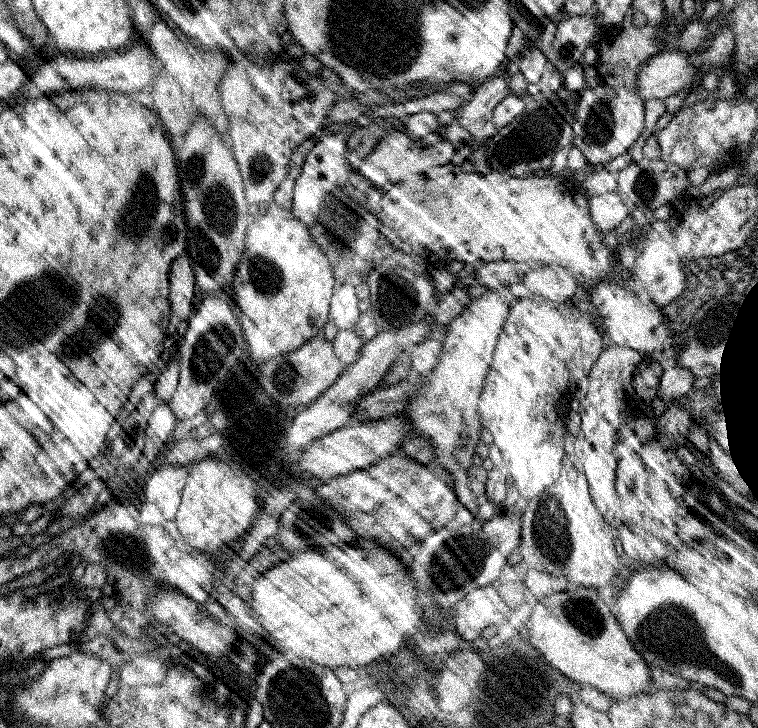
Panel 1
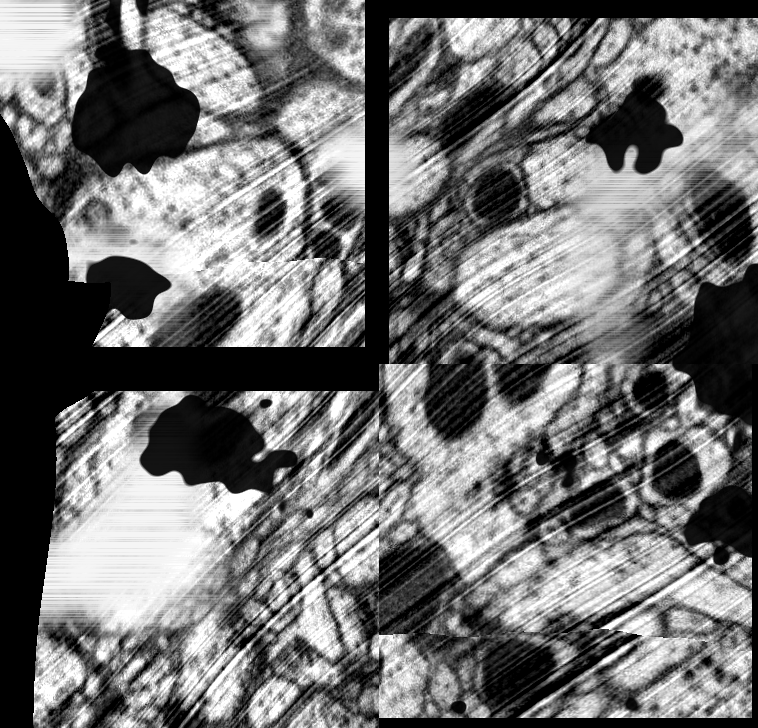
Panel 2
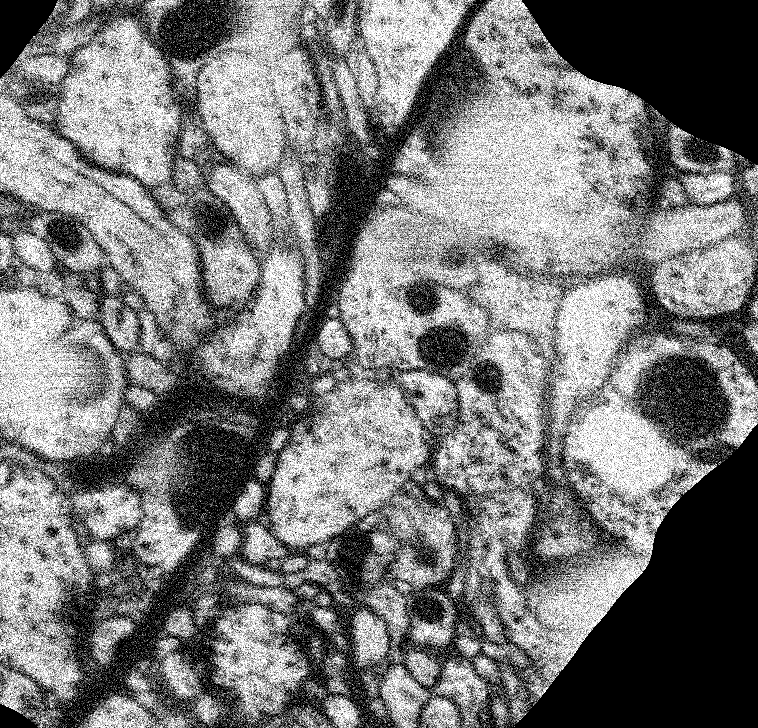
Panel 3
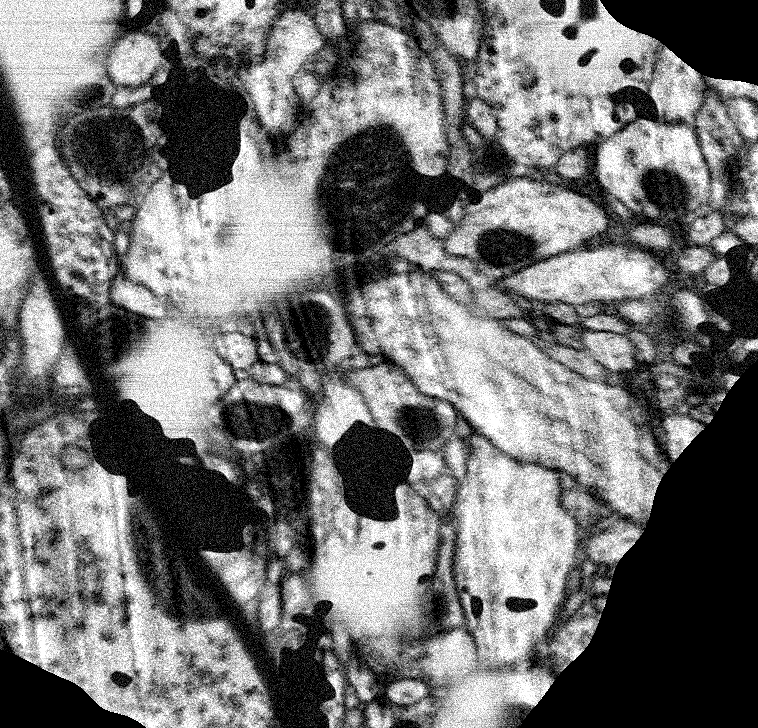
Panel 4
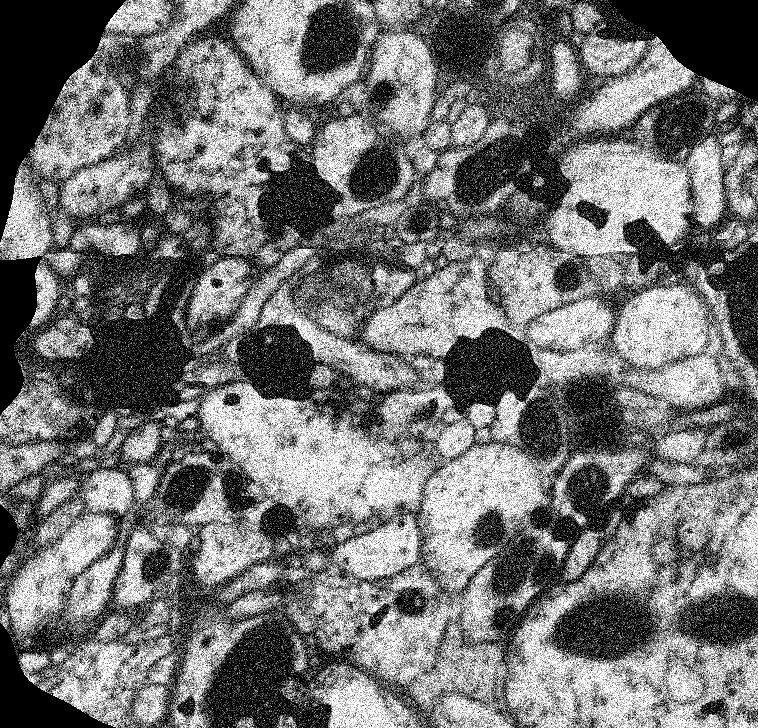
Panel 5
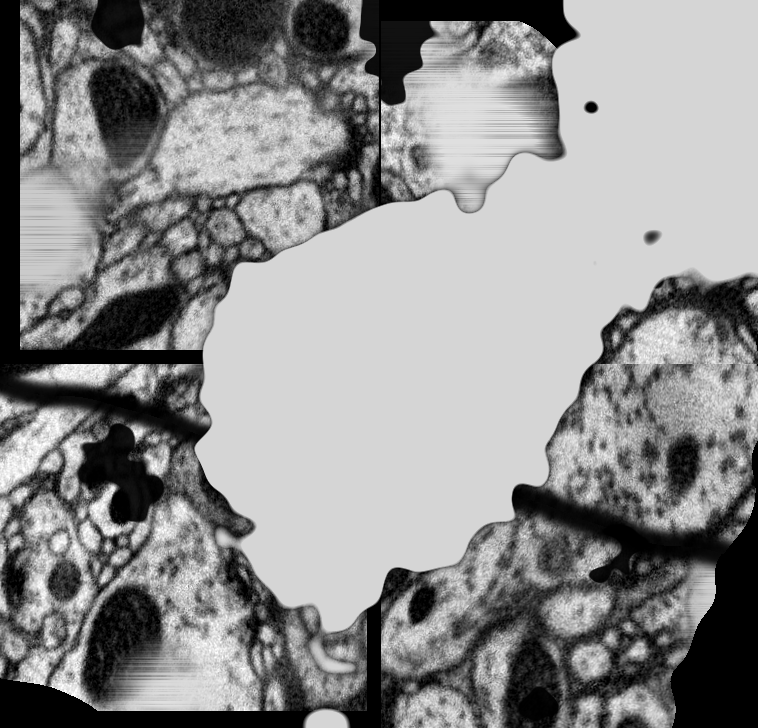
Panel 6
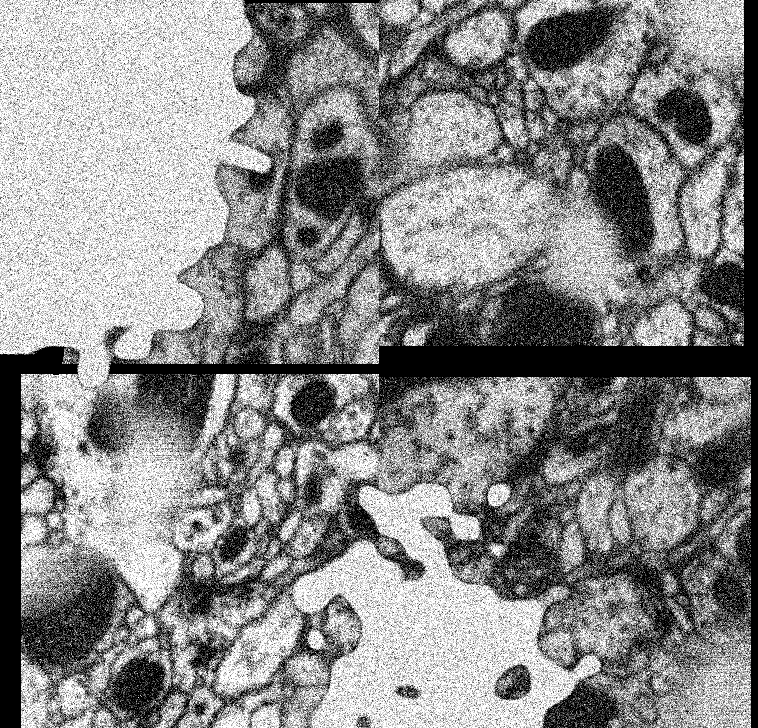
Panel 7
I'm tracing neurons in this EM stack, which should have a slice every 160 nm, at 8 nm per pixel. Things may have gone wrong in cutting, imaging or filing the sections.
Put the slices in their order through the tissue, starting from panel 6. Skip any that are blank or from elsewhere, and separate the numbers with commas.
6, 7, 2, 1, 5, 3, 4

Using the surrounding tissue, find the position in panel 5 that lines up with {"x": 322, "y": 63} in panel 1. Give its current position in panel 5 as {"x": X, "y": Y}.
{"x": 314, "y": 640}

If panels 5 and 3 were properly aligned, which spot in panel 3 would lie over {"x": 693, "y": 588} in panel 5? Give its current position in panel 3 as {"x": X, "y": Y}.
{"x": 444, "y": 84}

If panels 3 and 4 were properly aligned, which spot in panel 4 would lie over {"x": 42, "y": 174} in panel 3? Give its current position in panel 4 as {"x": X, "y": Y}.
{"x": 593, "y": 420}

